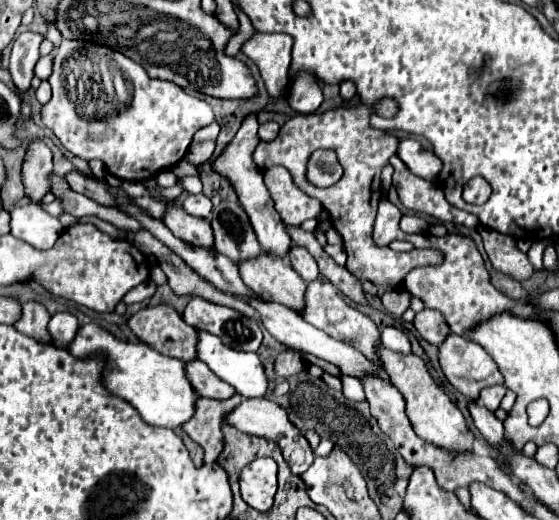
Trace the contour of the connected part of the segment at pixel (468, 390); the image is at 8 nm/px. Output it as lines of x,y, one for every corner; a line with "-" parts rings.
450,334
442,344
440,344
440,366
444,370
444,376
448,378
448,382
462,392
468,400
476,400
480,390
486,386
494,386
494,384
504,384
504,378
496,366
496,362
492,360
492,356
476,342
458,336
458,334

